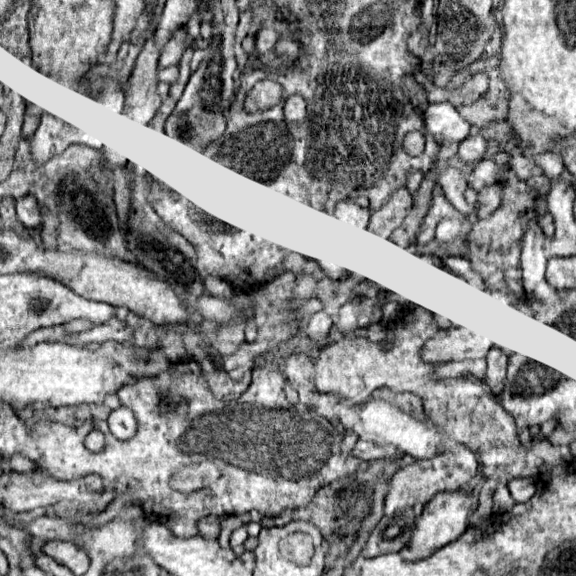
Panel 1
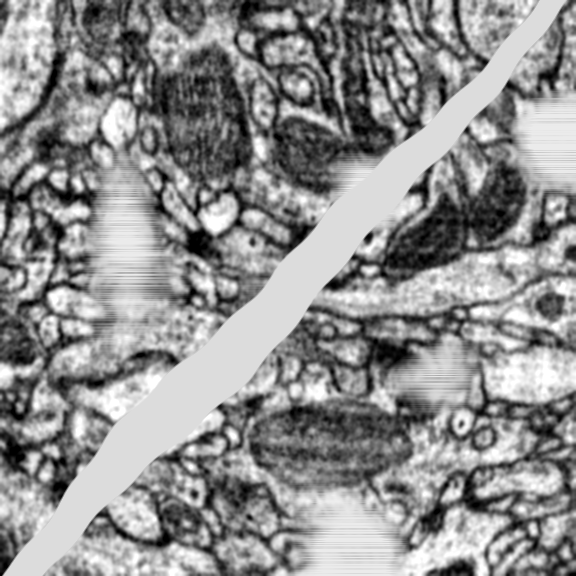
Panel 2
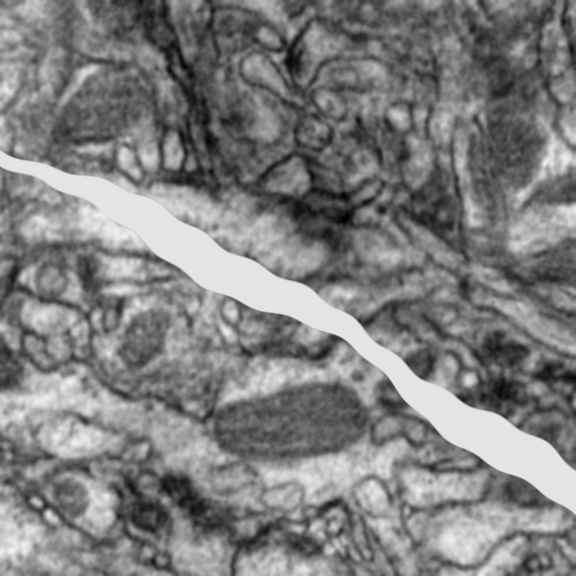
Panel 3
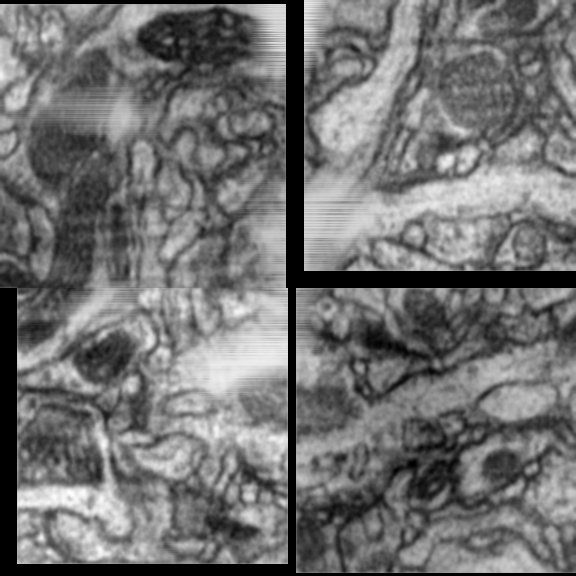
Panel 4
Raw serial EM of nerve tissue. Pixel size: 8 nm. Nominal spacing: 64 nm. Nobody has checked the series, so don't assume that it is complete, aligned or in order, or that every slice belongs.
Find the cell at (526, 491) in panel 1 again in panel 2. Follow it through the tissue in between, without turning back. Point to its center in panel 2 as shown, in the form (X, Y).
(30, 459)

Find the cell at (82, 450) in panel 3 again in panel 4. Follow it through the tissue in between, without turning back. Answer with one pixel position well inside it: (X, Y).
(517, 403)

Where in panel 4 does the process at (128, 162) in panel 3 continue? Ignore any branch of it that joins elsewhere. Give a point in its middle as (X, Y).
(465, 155)

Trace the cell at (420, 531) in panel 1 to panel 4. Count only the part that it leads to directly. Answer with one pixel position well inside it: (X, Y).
(480, 467)

